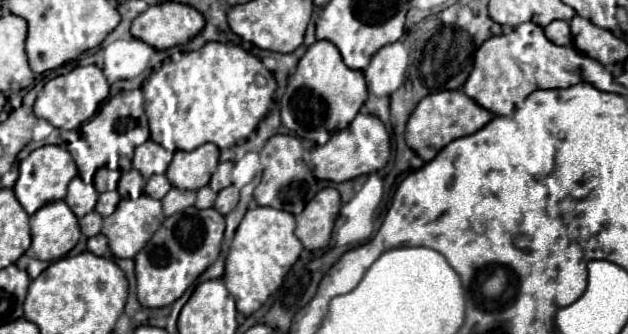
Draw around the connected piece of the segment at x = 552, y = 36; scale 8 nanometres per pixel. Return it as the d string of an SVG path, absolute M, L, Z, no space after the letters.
M551 21L545 27L545 37L553 41L555 45L573 45L573 37L571 37L567 21Z

